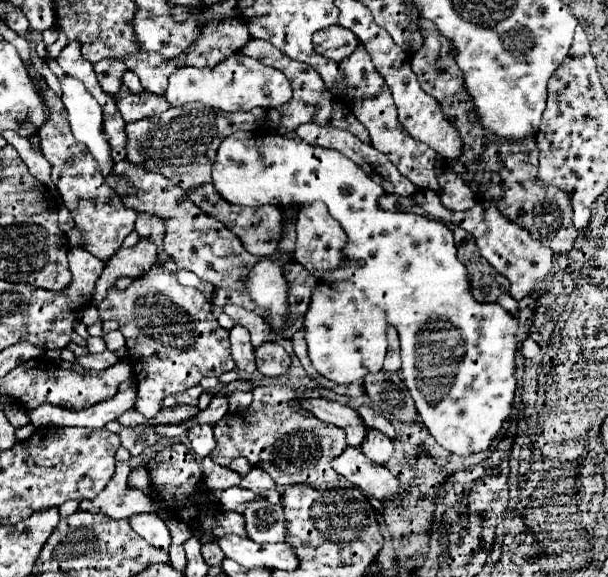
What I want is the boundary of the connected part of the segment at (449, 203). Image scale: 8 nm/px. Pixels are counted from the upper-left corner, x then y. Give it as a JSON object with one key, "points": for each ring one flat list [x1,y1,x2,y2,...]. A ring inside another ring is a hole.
{"points":[[445,169,439,177,437,177,439,185,441,185,441,203,447,209,453,211,467,211,475,205,475,195,469,189,467,181,463,177,457,177,453,173,453,169]]}

